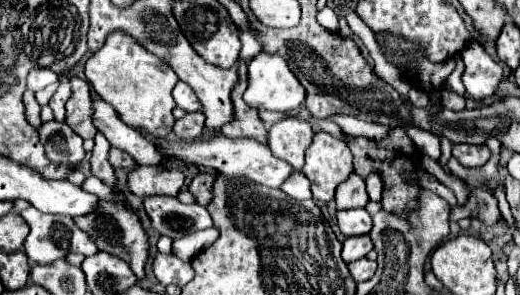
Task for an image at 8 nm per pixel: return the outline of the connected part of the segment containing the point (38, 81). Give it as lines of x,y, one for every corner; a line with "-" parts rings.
31,69
27,75
27,89
29,91
41,91
55,81
57,81
57,75
51,73
51,69

